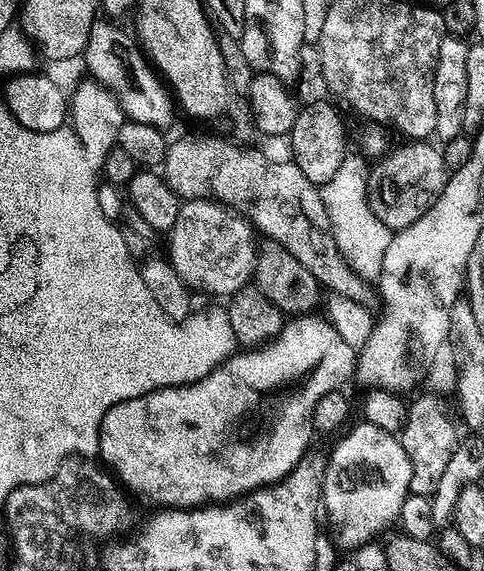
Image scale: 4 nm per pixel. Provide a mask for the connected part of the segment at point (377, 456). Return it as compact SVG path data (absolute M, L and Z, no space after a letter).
M362 420L328 454L326 474L322 478L324 514L334 525L337 545L353 552L366 543L373 543L381 530L397 523L401 508L410 493L412 464L408 452L395 435Z

